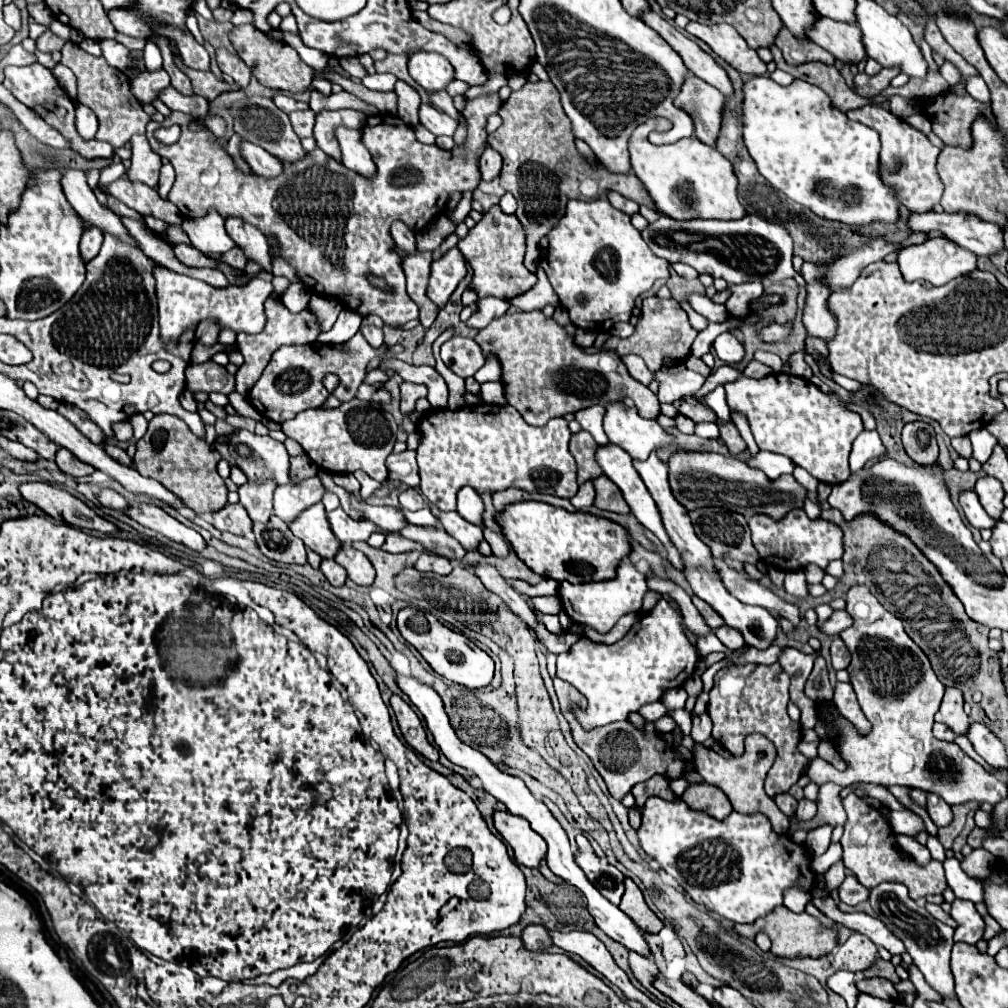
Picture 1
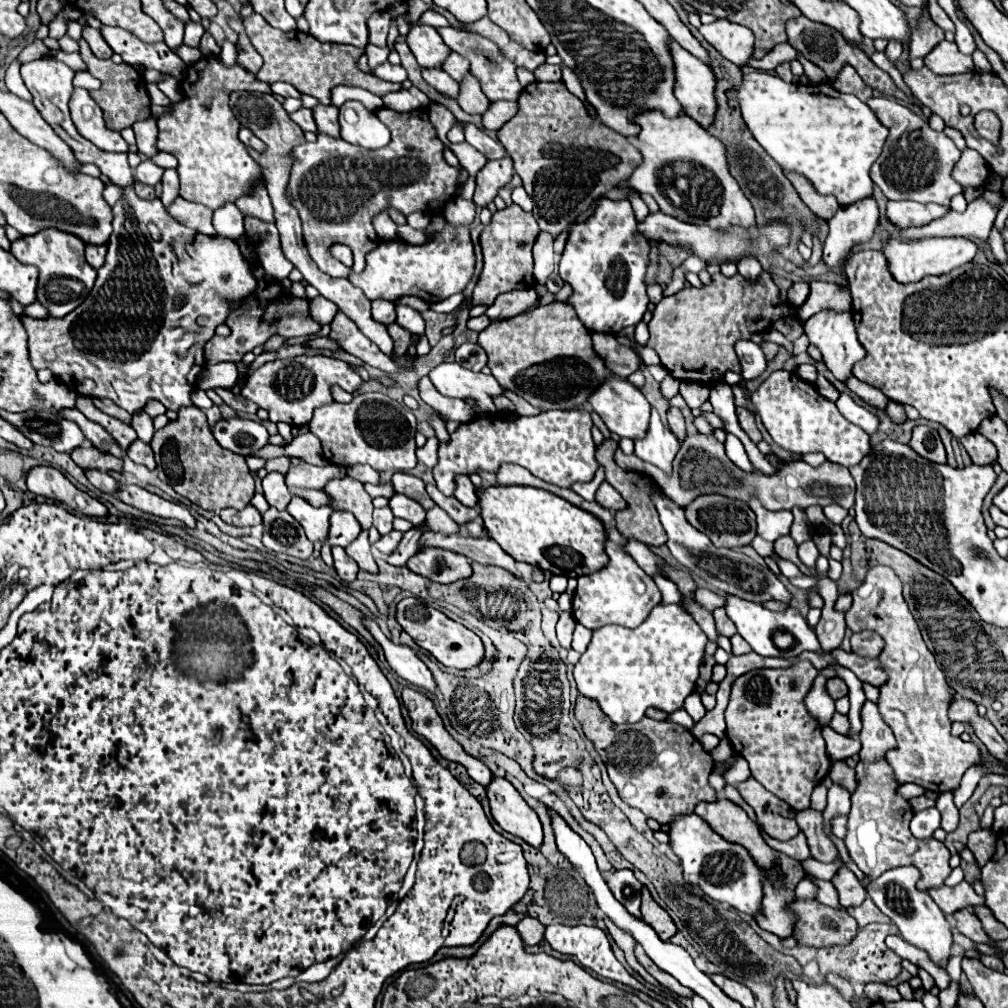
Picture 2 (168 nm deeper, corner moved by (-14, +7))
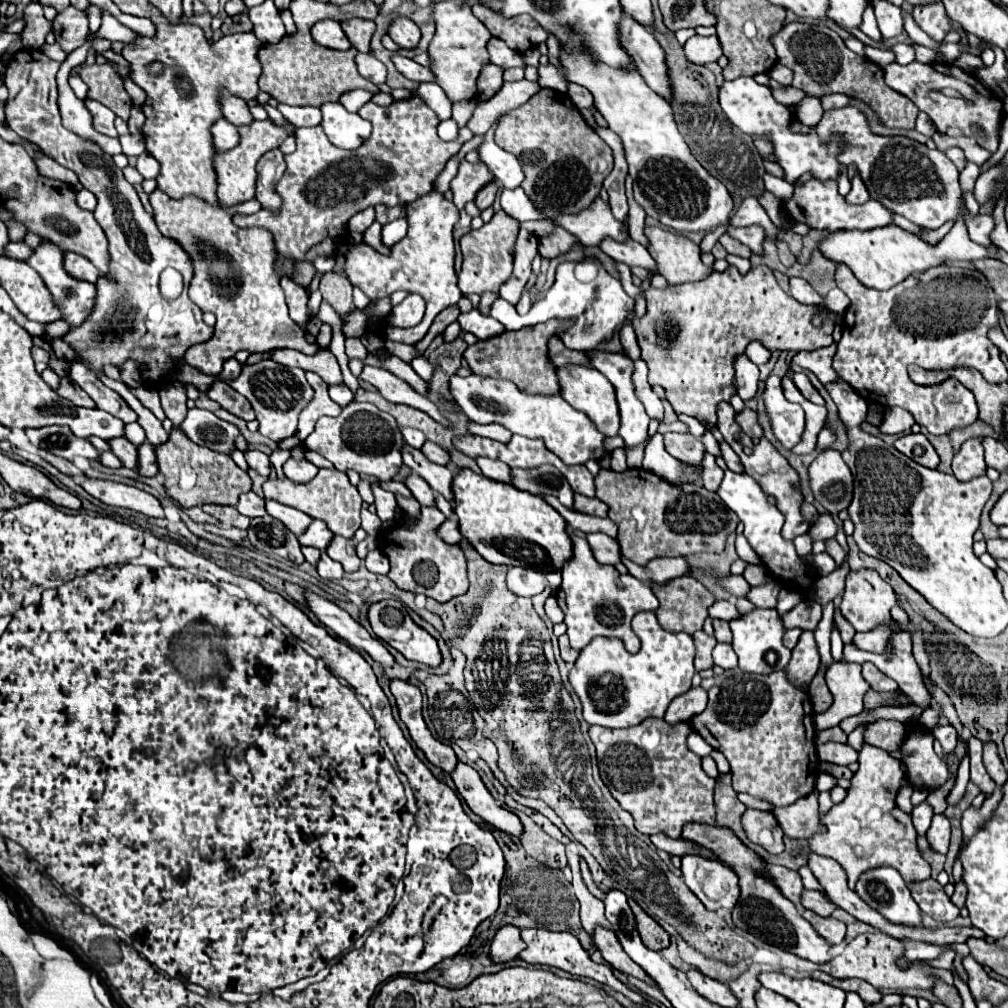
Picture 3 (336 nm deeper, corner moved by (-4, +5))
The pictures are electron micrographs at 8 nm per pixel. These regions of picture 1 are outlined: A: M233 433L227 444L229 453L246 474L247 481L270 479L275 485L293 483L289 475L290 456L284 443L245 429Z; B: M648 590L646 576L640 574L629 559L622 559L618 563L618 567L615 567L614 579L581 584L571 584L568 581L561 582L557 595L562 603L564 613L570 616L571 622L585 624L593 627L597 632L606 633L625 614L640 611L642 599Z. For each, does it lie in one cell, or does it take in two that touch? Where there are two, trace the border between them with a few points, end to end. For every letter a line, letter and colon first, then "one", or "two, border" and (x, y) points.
A: one
B: one

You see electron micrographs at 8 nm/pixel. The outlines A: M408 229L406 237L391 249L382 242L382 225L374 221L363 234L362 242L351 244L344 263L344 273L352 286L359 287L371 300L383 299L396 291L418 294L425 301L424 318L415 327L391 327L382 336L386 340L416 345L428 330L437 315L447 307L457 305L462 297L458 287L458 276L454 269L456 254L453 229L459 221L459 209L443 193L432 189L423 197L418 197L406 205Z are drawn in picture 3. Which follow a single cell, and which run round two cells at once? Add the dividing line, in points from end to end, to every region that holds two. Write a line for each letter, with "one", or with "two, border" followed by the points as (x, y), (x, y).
A: two, border (361, 242), (383, 253), (387, 253), (390, 249)

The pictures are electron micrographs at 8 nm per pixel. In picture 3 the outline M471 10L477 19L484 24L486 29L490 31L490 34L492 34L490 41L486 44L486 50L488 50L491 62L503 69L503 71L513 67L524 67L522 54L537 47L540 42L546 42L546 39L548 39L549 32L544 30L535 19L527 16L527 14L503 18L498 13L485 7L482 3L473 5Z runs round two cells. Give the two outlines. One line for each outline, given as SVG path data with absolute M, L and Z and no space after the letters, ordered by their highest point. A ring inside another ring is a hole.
M482 3L473 5L471 10L492 36L505 41L506 45L517 53L524 54L548 39L549 32L527 14L503 18Z
M492 36L488 44L486 44L491 62L501 69L511 69L513 67L524 67L522 54L513 51L499 37Z

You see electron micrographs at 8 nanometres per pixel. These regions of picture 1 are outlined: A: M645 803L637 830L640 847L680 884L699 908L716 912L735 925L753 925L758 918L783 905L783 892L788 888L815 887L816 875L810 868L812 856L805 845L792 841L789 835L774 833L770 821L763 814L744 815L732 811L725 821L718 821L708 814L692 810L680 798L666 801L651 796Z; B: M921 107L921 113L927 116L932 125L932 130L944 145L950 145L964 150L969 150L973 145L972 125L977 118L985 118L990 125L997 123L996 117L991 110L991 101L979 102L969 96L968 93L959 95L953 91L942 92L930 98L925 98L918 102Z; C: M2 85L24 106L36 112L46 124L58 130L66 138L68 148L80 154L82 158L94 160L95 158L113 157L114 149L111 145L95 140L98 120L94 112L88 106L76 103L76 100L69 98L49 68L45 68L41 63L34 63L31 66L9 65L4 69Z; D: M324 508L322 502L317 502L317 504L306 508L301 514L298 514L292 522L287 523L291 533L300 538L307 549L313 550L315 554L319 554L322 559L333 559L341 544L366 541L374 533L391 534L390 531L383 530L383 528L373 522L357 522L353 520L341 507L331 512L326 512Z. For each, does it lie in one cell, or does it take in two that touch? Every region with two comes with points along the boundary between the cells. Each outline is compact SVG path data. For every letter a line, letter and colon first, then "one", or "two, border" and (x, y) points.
A: one
B: one
C: two, border (76, 103), (74, 107), (74, 129), (84, 140), (94, 139)
D: two, border (327, 512), (325, 518), (331, 533), (341, 543)

